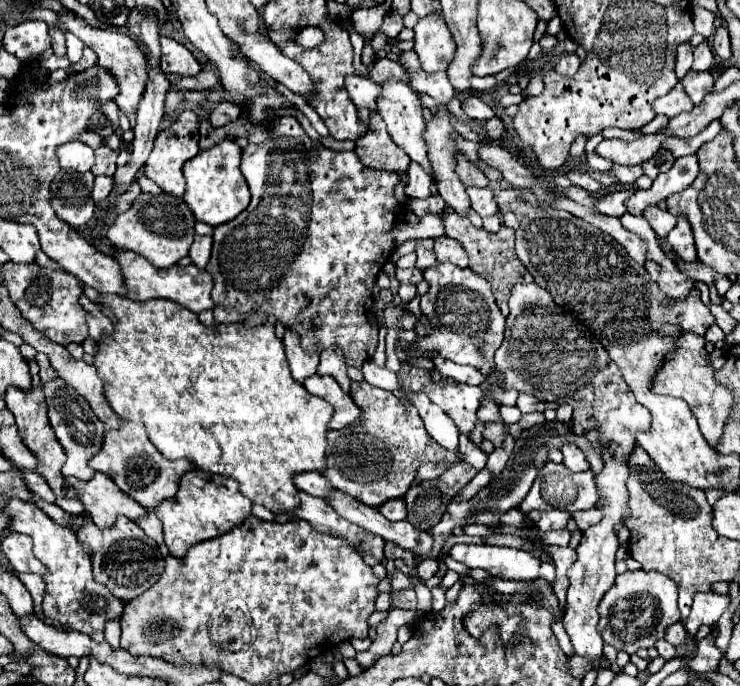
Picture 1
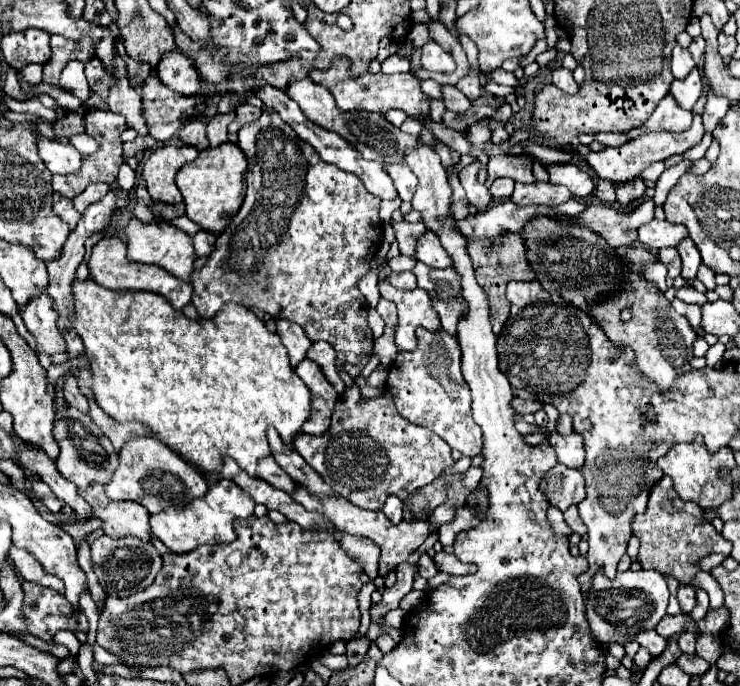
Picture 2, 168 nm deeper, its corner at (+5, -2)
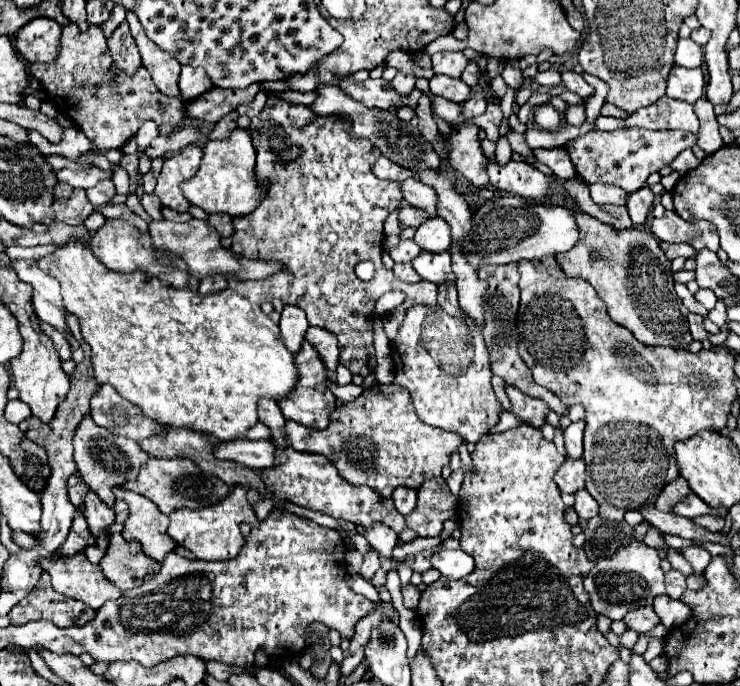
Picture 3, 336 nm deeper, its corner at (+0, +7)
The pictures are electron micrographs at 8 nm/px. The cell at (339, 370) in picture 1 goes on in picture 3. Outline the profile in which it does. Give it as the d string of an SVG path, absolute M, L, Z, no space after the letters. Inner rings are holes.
M310 328L308 334L306 334L306 338L308 338L308 342L318 350L318 354L320 354L320 358L324 360L326 368L328 368L330 372L336 372L338 354L340 354L336 336L334 336L332 332L324 330L324 328Z

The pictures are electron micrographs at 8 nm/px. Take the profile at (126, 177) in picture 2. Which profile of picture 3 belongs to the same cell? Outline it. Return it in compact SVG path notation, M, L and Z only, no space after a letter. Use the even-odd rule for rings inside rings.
M144 193L141 204L144 210L154 219L154 220L162 220L162 205L159 202L159 199L155 194L146 194Z

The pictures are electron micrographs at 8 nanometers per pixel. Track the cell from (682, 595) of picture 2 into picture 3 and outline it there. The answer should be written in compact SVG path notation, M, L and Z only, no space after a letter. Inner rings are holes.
M672 570L672 572L666 574L666 578L668 578L668 590L666 590L666 594L670 598L674 598L674 600L680 600L682 594L686 592L686 588L688 588L686 586L686 576L682 572L678 572L678 570Z

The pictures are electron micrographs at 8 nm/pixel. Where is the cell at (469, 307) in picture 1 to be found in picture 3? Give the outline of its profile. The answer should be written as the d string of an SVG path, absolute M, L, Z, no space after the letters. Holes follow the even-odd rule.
M420 252L416 260L412 260L414 270L420 274L420 278L434 282L434 284L454 284L456 276L450 268L450 254L432 254L432 252Z

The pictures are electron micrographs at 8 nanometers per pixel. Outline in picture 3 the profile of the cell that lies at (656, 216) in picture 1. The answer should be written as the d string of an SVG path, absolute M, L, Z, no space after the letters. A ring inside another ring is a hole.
M668 210L662 218L654 218L650 230L662 242L671 244L684 242L690 246L706 246L712 252L720 250L718 234L710 222L704 220L686 222L674 210Z

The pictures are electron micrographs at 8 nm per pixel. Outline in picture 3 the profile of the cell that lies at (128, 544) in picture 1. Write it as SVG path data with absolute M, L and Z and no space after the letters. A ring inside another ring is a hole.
M110 534L110 546L100 560L100 568L114 586L128 590L138 586L146 574L158 570L160 564L142 552L140 542L130 542L122 534Z

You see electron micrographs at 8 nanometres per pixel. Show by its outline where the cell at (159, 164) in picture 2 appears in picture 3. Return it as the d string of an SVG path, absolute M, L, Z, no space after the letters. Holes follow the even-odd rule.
M188 146L176 152L174 156L164 158L164 166L156 184L156 196L164 206L178 212L186 212L190 208L190 202L180 192L180 182L196 174L196 170L200 168L200 160L202 160L200 146Z

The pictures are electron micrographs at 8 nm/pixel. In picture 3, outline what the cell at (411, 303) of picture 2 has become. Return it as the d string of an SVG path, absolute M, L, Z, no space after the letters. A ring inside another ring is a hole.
M268 94L266 106L256 118L250 120L248 130L256 148L256 178L264 186L264 198L254 212L234 218L232 252L250 260L276 260L278 264L282 264L282 270L258 280L236 281L228 278L228 281L220 275L208 277L200 281L198 292L206 296L232 287L252 304L261 305L278 298L284 304L298 306L306 312L310 326L318 326L336 334L340 342L340 362L352 374L368 376L376 366L372 346L372 314L376 300L390 290L402 290L406 294L402 306L382 316L386 334L390 340L394 340L408 308L416 304L430 306L436 302L438 294L438 286L430 284L428 280L420 280L416 284L398 280L392 274L392 270L388 270L380 260L384 234L382 224L388 218L388 214L402 202L400 184L380 180L374 176L372 165L382 154L368 139L351 137L344 130L344 122L336 122L336 118L316 118L316 114L312 114L312 110L308 110L308 106L304 104L290 104L286 100L276 98L274 94ZM362 260L370 260L378 266L376 276L368 282L358 280L354 274L354 266Z

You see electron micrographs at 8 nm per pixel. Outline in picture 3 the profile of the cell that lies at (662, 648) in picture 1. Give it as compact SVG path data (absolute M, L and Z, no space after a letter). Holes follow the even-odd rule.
M644 606L644 610L632 610L632 614L624 618L624 622L628 624L628 628L632 628L632 630L636 630L640 634L646 634L654 626L660 624L656 612L652 608L648 608L648 606Z

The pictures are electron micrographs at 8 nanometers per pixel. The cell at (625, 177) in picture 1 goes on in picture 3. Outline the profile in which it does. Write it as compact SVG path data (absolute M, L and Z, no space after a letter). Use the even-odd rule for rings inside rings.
M642 186L640 190L628 194L626 208L628 208L628 214L630 214L634 224L644 224L646 222L652 200L654 200L654 194L652 194L652 190L648 186Z

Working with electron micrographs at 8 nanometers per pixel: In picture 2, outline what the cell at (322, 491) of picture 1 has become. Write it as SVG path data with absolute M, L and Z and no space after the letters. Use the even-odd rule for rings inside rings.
M269 457L269 459L261 459L259 461L259 467L257 467L257 477L259 479L263 479L263 481L267 481L269 485L273 485L275 489L281 489L281 491L285 491L285 493L291 493L291 491L295 491L295 481L275 463L275 459L273 457Z

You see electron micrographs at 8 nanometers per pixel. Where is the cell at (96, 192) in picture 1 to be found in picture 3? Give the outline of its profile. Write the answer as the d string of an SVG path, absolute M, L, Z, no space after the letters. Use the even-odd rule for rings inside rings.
M100 180L94 188L88 188L88 190L86 190L86 196L88 196L90 204L96 206L96 208L102 206L102 204L108 204L114 194L116 194L116 192L114 192L112 180Z

